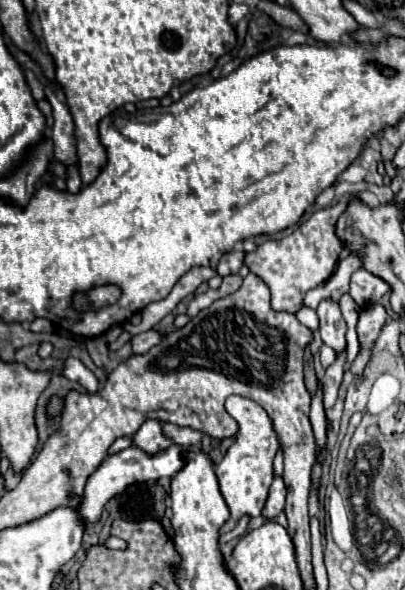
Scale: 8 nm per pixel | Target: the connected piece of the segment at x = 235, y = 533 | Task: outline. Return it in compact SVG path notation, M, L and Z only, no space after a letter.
M243 517L243 519L237 523L237 527L235 527L233 531L229 531L229 533L221 535L221 543L227 543L227 541L229 541L229 539L233 539L233 537L241 537L241 535L245 533L245 529L247 529L249 521L251 521L251 517Z

